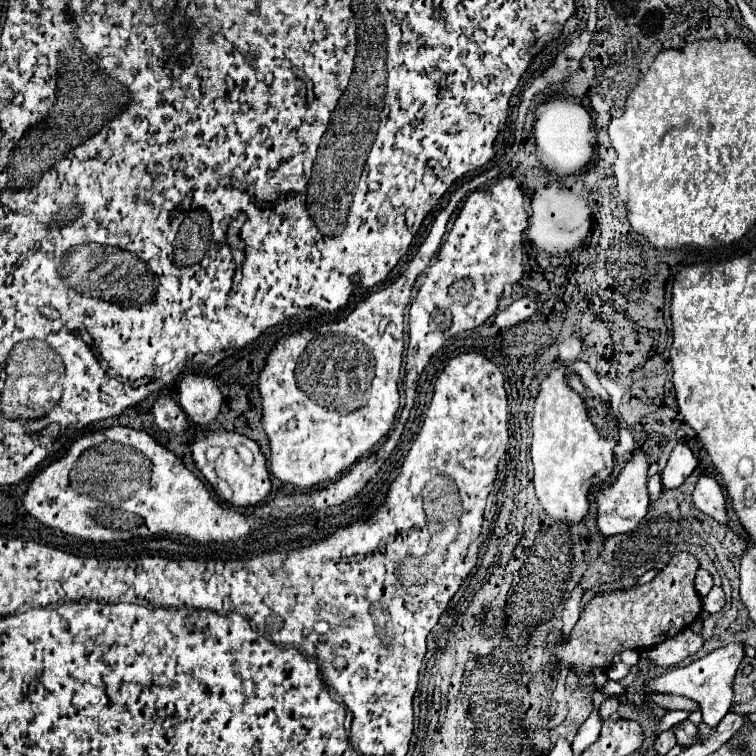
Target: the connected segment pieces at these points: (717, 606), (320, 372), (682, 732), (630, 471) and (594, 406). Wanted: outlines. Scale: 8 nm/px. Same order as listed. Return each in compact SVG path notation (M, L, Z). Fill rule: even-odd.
M713 586L711 592L703 598L703 608L709 614L719 612L723 608L723 604L725 604L725 594L723 594L723 588L721 586Z
M453 198L433 220L431 230L421 244L419 252L407 266L407 270L387 288L369 294L357 308L339 322L323 324L315 330L301 330L297 334L281 336L271 348L263 370L259 372L257 390L261 400L261 422L269 438L269 466L271 472L285 484L299 490L311 488L321 482L333 480L339 472L355 464L363 454L367 454L393 426L395 412L399 408L399 370L403 362L403 326L405 326L405 306L409 304L411 288L415 278L429 264L431 256L439 250L441 238L447 230L447 220L451 218L455 206L461 198Z
M685 720L685 722L681 722L681 724L677 724L675 726L675 738L677 738L677 742L679 744L683 744L683 746L691 746L691 744L695 744L697 740L695 740L695 736L697 736L697 726L693 724L693 722L689 722L689 720Z
M639 452L621 468L615 482L593 492L593 504L597 508L597 528L601 530L603 536L629 532L643 520L643 516L647 514L647 508L649 508L647 470L649 470L649 462L647 462L645 454Z
M583 360L553 368L539 386L531 424L533 486L541 506L553 518L581 522L589 510L589 494L611 476L613 448L619 438L611 400L597 372Z

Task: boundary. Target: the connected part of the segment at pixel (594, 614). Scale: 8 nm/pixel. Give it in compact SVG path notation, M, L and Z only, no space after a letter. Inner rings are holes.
M677 552L651 582L595 596L585 606L569 642L559 642L555 646L555 660L559 662L559 666L569 664L577 670L577 674L587 674L593 666L609 668L615 654L621 654L627 648L639 652L649 650L655 644L685 630L701 614L701 598L693 586L697 568L699 562L693 554Z

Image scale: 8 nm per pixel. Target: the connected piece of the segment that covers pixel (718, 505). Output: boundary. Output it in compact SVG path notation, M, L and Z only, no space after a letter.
M703 474L695 486L693 492L693 504L705 512L707 516L715 518L721 524L727 524L727 510L725 510L725 496L721 492L721 486L707 474Z

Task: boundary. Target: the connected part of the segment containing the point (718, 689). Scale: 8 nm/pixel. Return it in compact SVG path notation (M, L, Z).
M727 644L727 646L717 648L711 654L703 656L687 666L679 666L667 674L661 674L661 676L647 680L641 686L641 690L645 690L647 694L657 694L657 692L659 694L677 694L677 696L687 696L687 698L695 700L699 704L701 714L703 714L703 722L709 724L711 728L715 728L733 704L733 678L739 670L743 656L745 654L743 654L741 644Z

